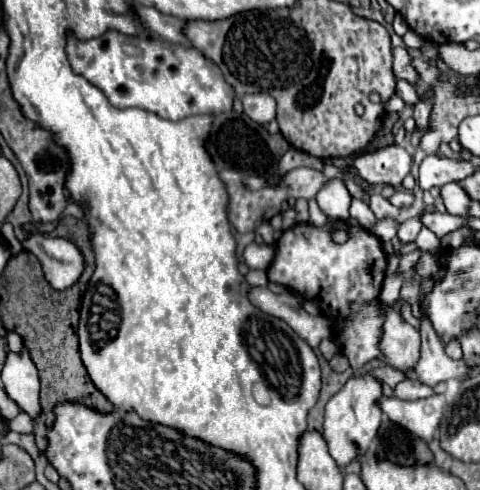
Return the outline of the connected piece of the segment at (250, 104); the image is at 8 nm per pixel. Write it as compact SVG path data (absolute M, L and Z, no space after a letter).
M254 93L254 95L244 95L242 97L242 105L244 105L244 113L264 125L264 123L270 123L274 117L276 117L276 103L274 103L274 97L266 95L266 93Z

